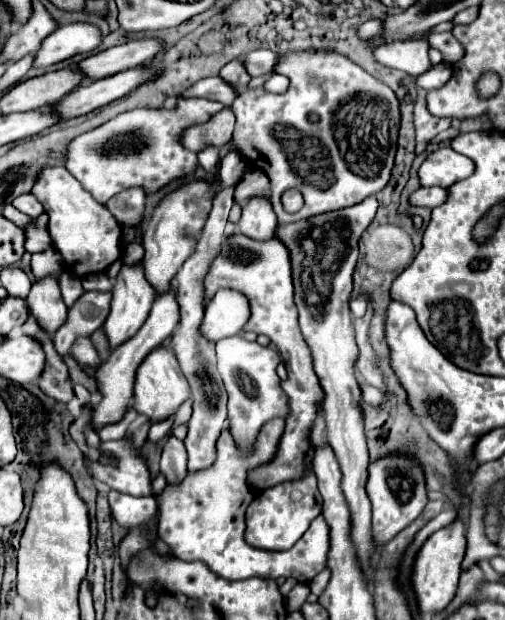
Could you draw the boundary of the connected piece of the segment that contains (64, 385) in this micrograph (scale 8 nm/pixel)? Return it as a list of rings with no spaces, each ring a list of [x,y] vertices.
[[[29,315],[27,323],[21,325],[21,331],[33,339],[37,339],[43,345],[43,351],[47,355],[47,365],[45,371],[41,375],[39,387],[45,395],[53,397],[55,401],[63,401],[69,403],[73,397],[73,383],[69,379],[67,373],[67,365],[63,363],[61,355],[57,355],[51,335],[45,335],[45,331],[41,331],[41,327],[37,327],[37,319],[33,319],[33,315]]]

